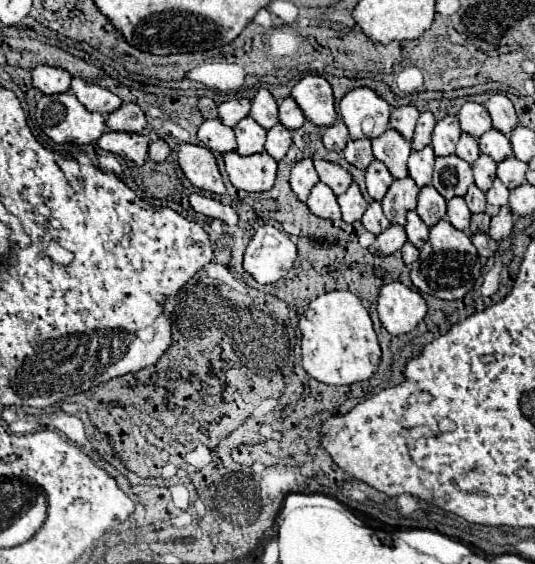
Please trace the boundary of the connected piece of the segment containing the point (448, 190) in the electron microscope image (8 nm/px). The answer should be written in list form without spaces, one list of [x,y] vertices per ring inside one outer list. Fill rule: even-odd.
[[[456,155],[436,157],[434,165],[434,187],[448,201],[456,195],[466,195],[470,183],[474,183],[472,167]]]

